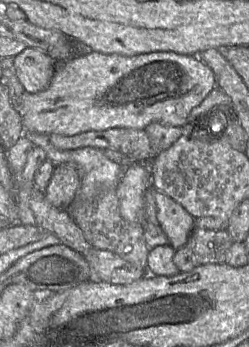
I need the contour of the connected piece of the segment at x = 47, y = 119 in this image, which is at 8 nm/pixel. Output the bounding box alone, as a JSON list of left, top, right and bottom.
[17,51,216,136]

